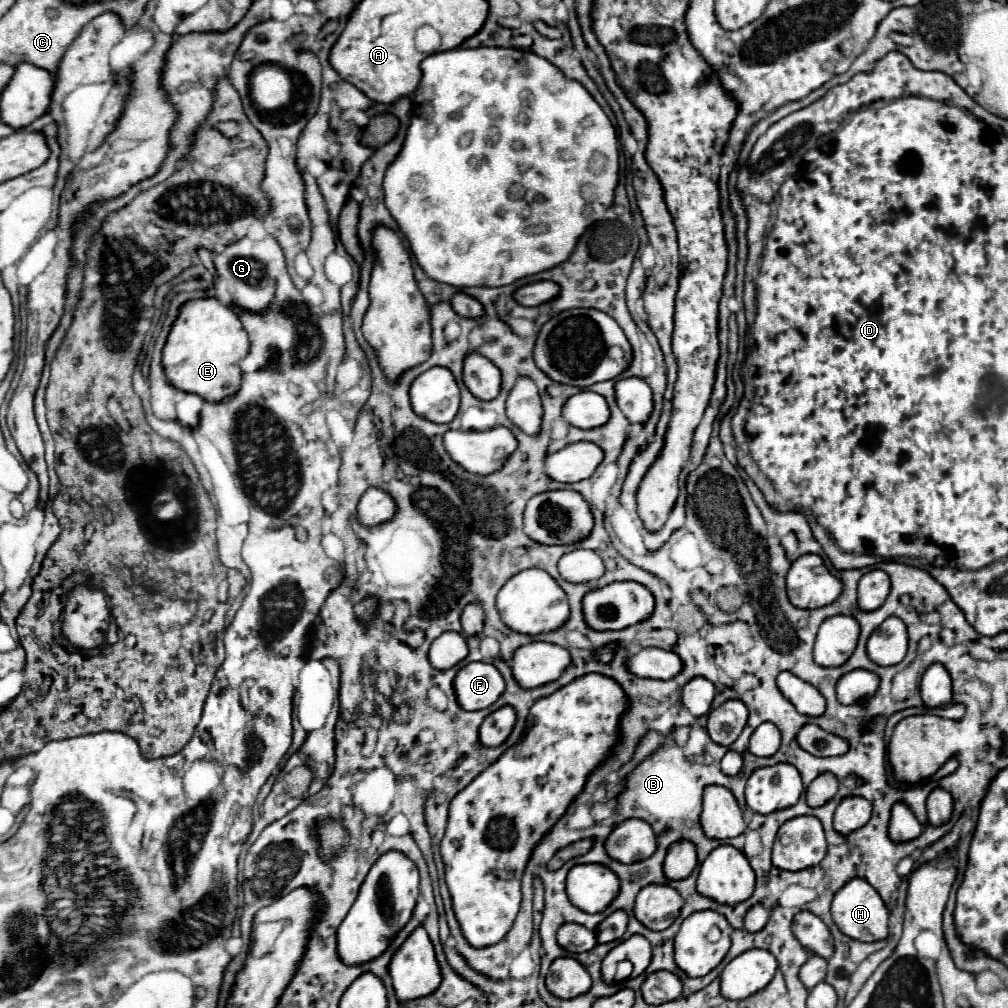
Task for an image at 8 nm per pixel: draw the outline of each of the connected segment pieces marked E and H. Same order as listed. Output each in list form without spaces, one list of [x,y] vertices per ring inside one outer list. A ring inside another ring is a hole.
[[[206,297],[190,301],[180,309],[162,353],[162,365],[168,381],[176,389],[196,393],[208,403],[220,403],[222,399],[238,393],[242,381],[238,363],[248,355],[248,351],[250,339],[240,317],[218,299]]]
[[[852,879],[848,881],[832,901],[832,919],[838,925],[838,929],[856,939],[856,941],[882,941],[888,937],[888,909],[884,907],[878,891],[866,881],[866,879]]]

